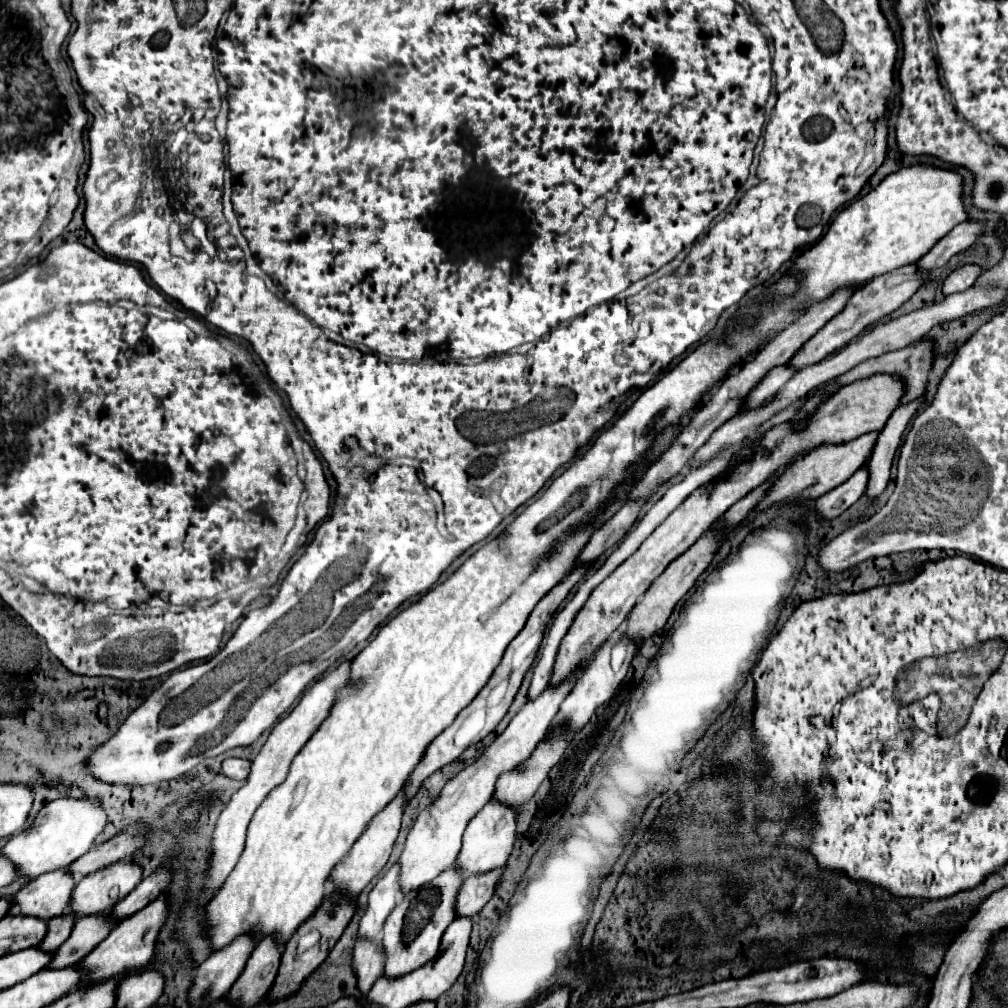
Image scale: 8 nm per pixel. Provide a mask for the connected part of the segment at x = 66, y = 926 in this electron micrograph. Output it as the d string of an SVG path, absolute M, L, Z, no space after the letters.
M62 914L62 916L50 918L48 920L48 932L46 932L46 936L38 948L44 948L46 952L54 952L58 946L62 946L66 942L66 938L72 932L72 926L74 926L72 914Z

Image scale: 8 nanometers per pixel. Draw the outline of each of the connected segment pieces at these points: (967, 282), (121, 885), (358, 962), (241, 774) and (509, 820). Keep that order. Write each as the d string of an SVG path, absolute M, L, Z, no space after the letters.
M966 264L966 266L954 270L954 272L946 278L942 292L944 292L946 296L948 296L948 294L954 294L954 292L964 292L966 288L970 288L970 286L978 280L980 274L982 274L982 266L978 266L978 264Z
M134 862L112 864L94 872L92 876L84 876L72 892L70 912L74 916L102 914L112 908L112 904L124 900L124 896L128 896L128 892L136 888L140 880L142 870Z
M358 940L354 948L352 958L352 970L356 972L358 990L362 996L366 996L372 988L372 984L382 976L384 970L384 954L376 948L374 942Z
M226 758L222 762L222 774L234 780L244 780L248 778L250 772L250 762L244 758Z
M494 800L488 802L468 824L464 838L462 838L462 850L456 856L454 868L458 868L464 876L470 874L484 874L496 868L502 868L512 852L516 836L516 808L506 808L502 804L496 804Z

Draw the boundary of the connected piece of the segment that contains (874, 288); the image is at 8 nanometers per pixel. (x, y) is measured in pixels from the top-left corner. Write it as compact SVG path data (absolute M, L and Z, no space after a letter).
M906 264L904 268L896 268L896 272L888 272L884 276L876 276L876 280L868 282L864 288L860 288L852 300L848 302L848 306L844 308L844 312L840 312L838 316L834 316L816 336L812 336L804 348L800 348L796 352L796 356L790 360L792 366L796 368L806 368L810 364L816 364L820 360L824 360L828 354L832 354L834 350L846 346L852 338L856 338L866 326L878 322L882 316L898 310L906 300L910 300L918 288L926 282L928 272L920 272L920 268L916 264Z

